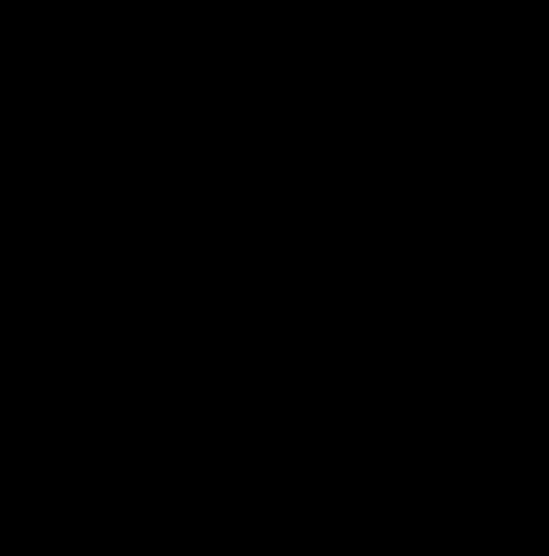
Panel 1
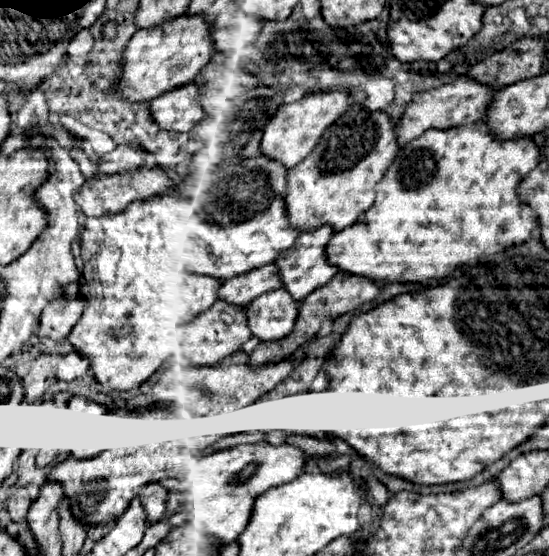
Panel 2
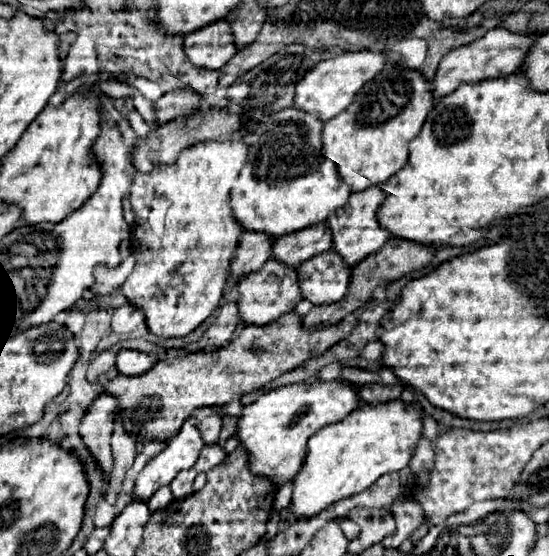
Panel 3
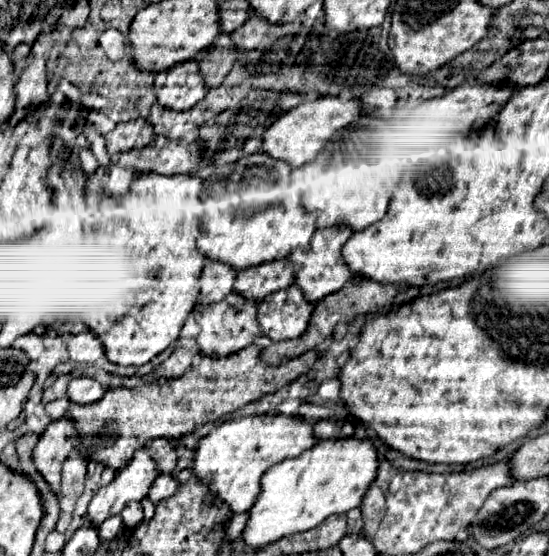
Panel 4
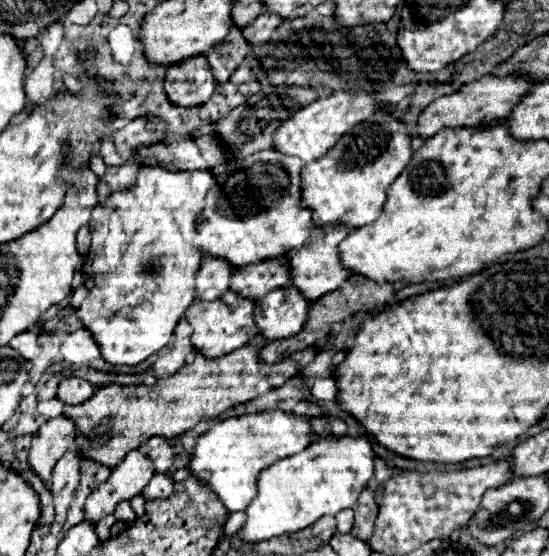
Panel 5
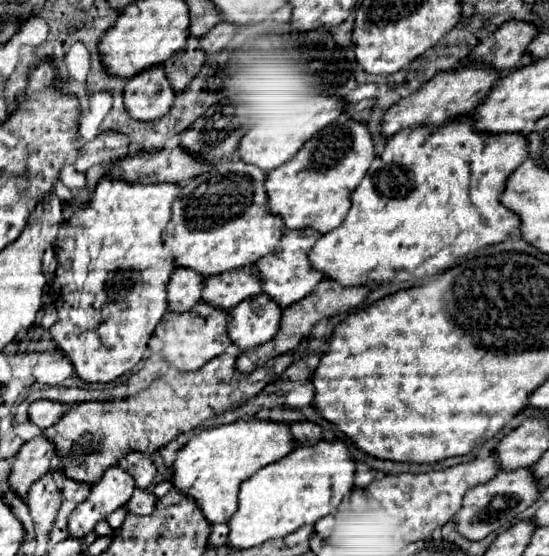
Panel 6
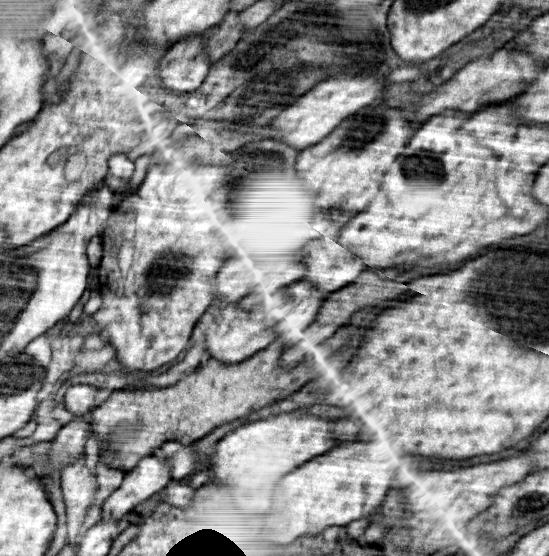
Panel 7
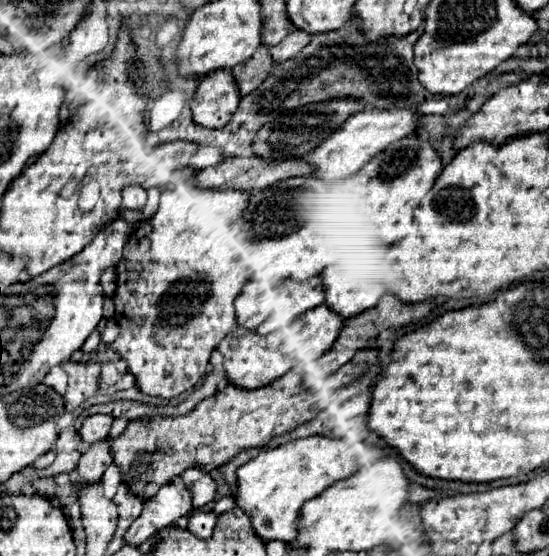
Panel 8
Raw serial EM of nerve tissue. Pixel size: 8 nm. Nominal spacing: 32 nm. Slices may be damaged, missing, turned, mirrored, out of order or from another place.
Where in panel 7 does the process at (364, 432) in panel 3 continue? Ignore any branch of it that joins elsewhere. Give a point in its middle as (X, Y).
(346, 485)

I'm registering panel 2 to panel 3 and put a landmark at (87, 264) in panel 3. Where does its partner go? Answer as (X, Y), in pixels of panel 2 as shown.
(36, 306)

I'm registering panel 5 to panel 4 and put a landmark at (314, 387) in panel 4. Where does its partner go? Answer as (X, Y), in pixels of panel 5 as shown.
(306, 388)

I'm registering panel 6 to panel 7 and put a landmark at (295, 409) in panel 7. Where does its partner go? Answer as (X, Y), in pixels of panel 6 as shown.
(258, 411)

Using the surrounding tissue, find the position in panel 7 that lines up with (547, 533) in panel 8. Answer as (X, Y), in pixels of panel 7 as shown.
(527, 509)

